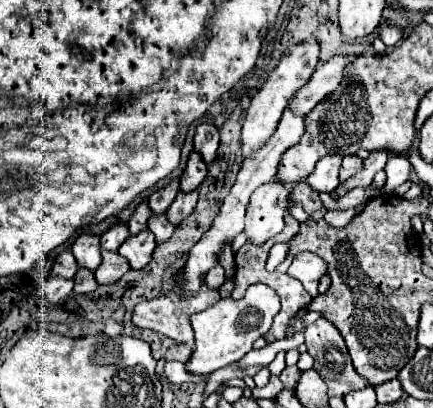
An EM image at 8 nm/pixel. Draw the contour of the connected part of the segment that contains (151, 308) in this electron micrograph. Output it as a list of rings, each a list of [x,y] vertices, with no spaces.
[[[176,281],[176,285],[160,295],[160,297],[154,297],[150,301],[142,301],[134,307],[134,313],[132,313],[132,323],[138,327],[138,329],[152,329],[152,331],[158,331],[178,343],[186,343],[192,347],[194,343],[194,331],[190,327],[190,315],[192,313],[198,313],[198,311],[204,311],[206,307],[218,303],[220,299],[220,293],[216,289],[210,289],[206,283],[202,283],[200,291],[196,291],[194,295],[186,295],[186,291],[182,291],[180,287],[180,281]]]

